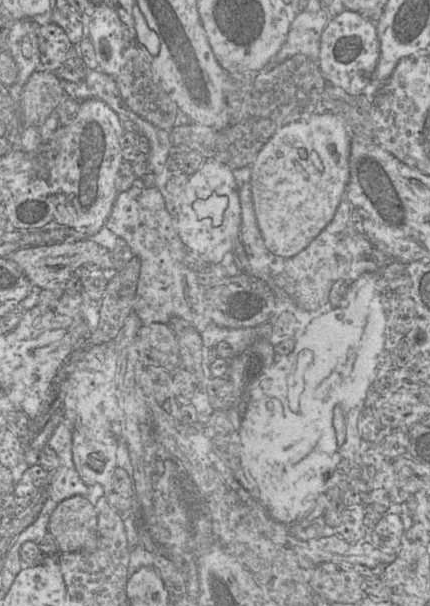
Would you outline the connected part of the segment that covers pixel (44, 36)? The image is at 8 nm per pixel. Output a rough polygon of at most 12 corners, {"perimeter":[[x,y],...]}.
{"perimeter":[[54,23],[38,26],[40,66],[55,72],[73,47]]}

